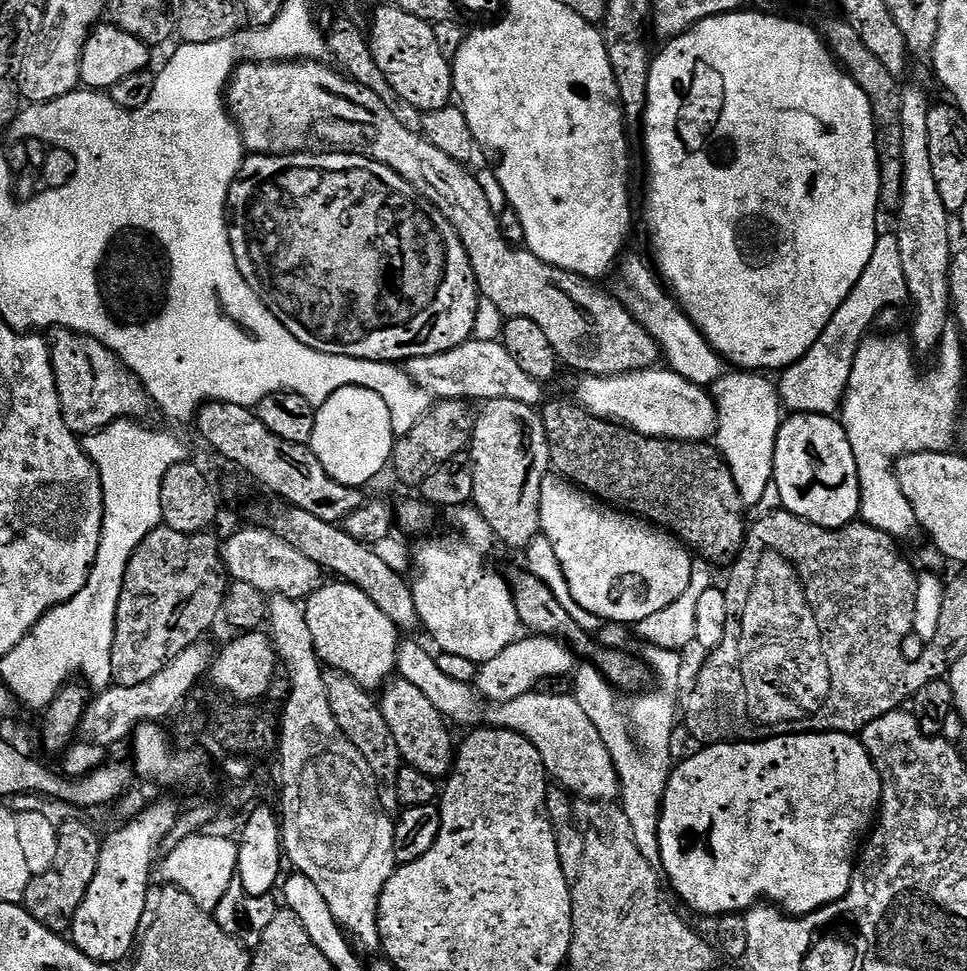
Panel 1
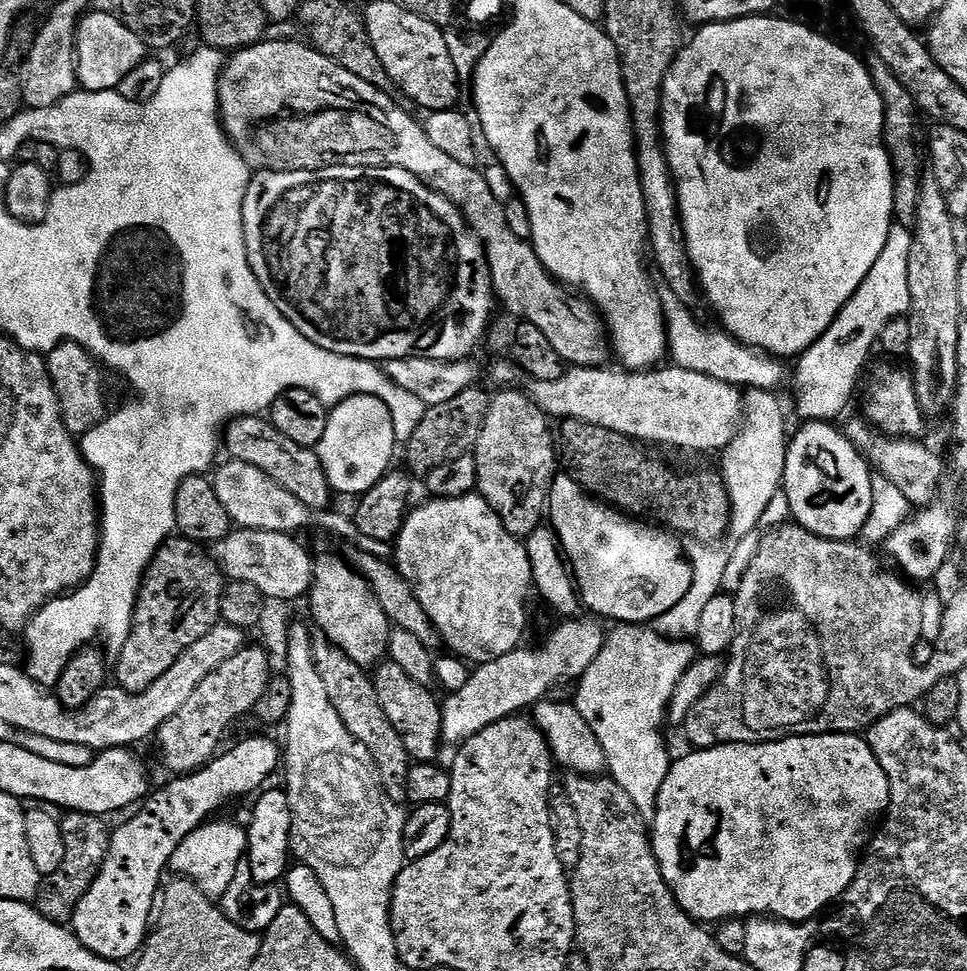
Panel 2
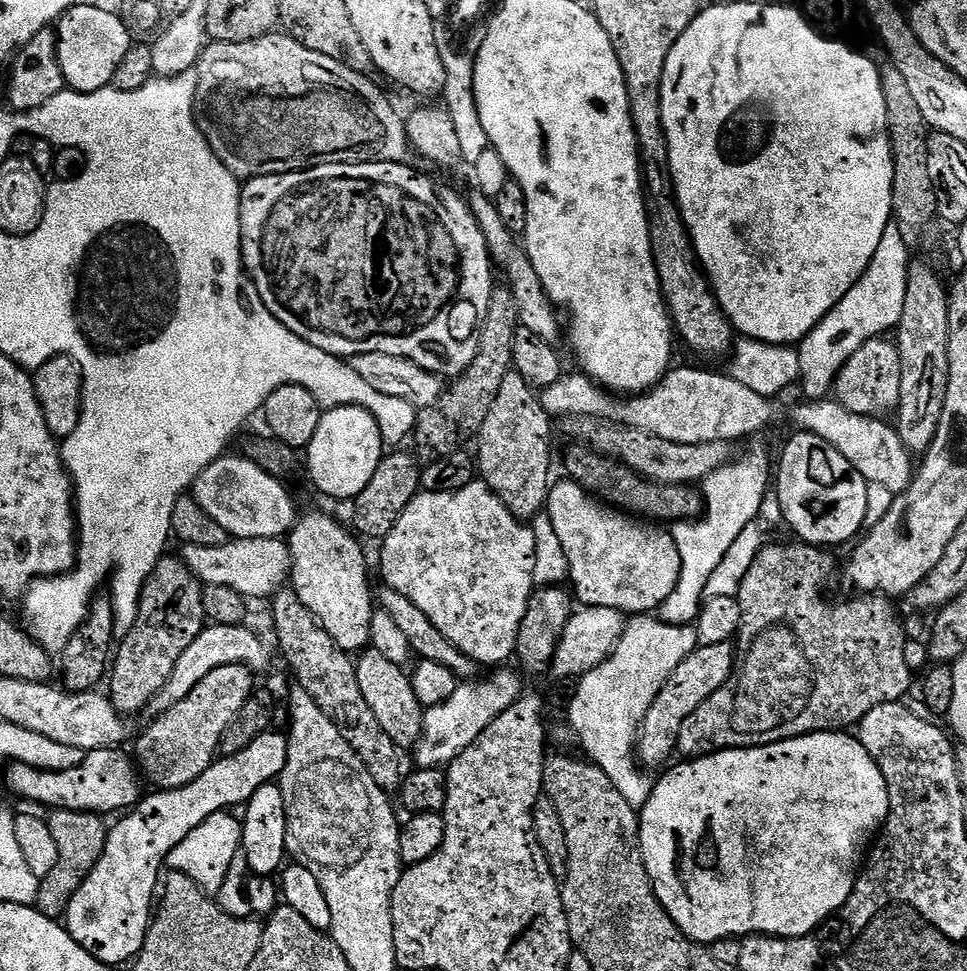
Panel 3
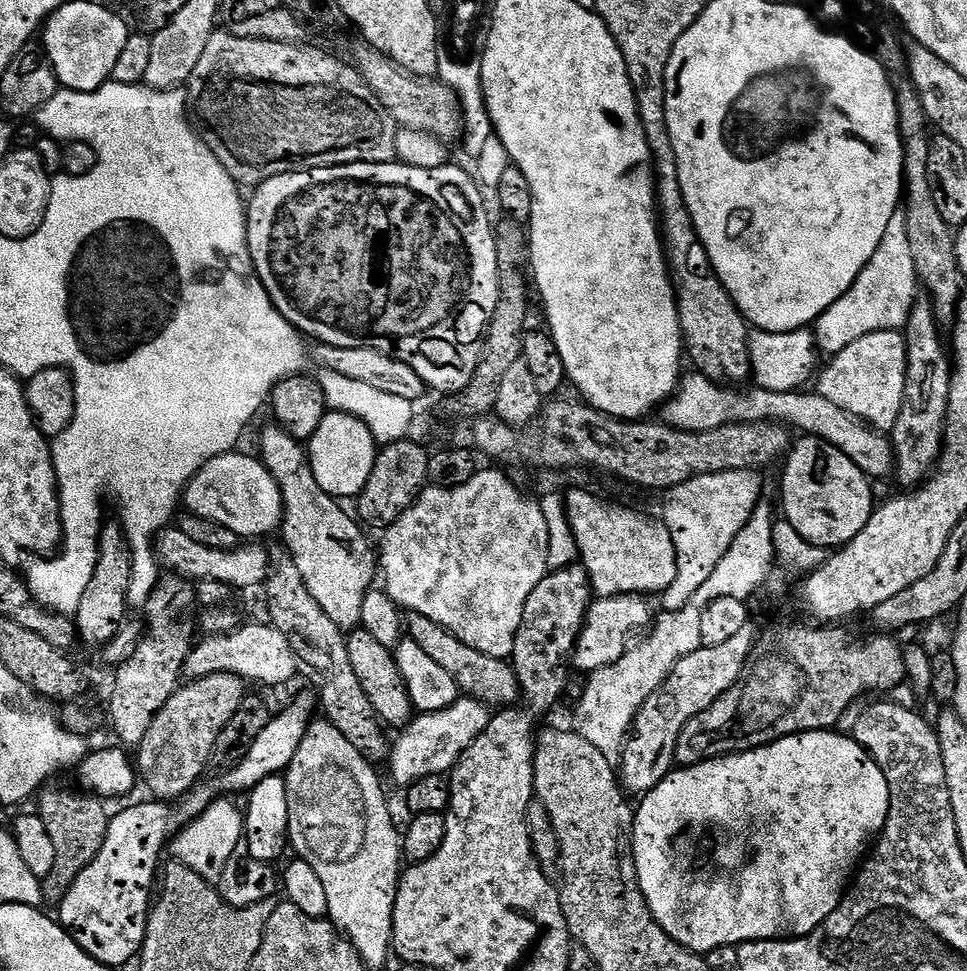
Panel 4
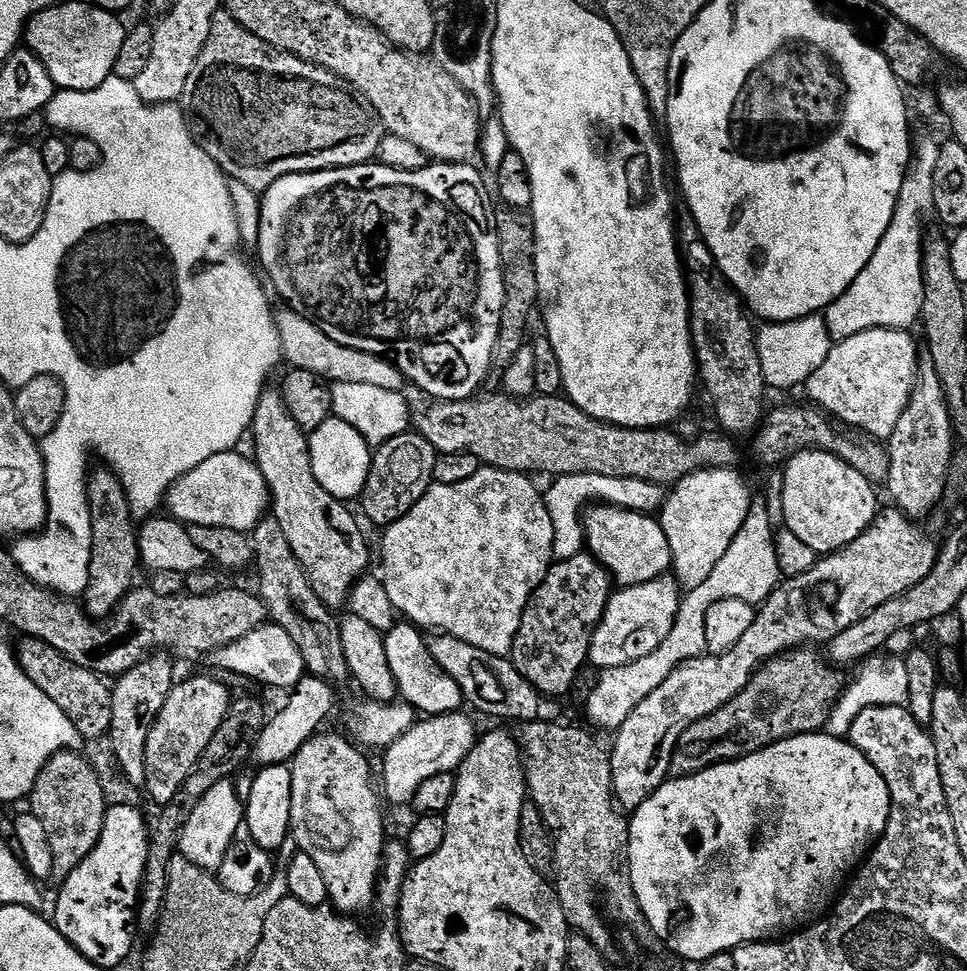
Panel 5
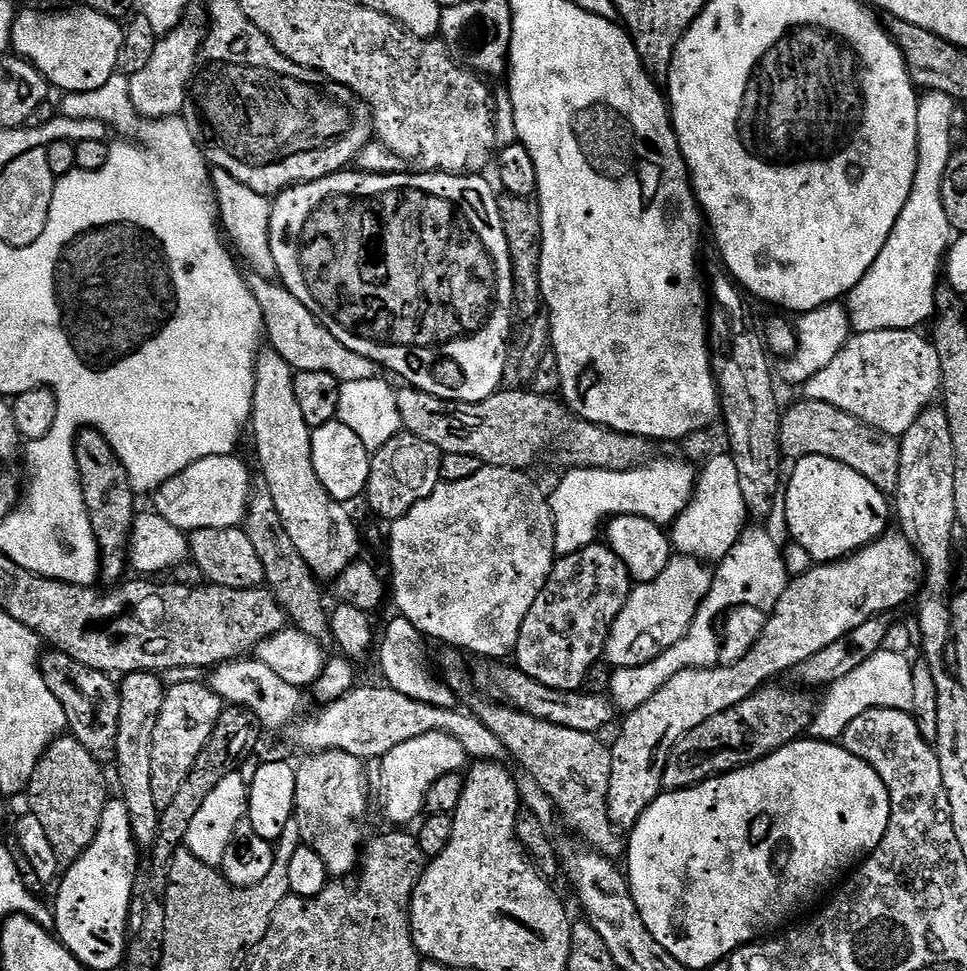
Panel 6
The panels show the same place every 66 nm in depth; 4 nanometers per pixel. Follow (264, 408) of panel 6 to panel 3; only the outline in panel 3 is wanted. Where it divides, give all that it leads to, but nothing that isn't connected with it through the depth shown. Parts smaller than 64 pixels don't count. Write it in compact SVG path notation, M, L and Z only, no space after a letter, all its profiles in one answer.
M308 512L305 516L303 513L288 533L286 543L292 555L290 584L298 594L302 606L306 606L306 610L316 616L316 621L330 634L330 638L334 638L340 649L349 654L356 654L372 643L370 624L374 611L374 588L372 592L371 586L368 585L368 560L364 557L363 546L359 544L361 541L345 528L324 512Z

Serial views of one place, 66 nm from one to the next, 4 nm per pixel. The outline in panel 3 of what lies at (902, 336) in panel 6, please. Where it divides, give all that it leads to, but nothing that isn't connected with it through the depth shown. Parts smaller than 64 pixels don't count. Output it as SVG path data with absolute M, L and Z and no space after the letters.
M886 338L867 340L836 376L833 391L835 399L852 413L878 416L884 414L880 412L895 409L901 392L901 356L895 343Z

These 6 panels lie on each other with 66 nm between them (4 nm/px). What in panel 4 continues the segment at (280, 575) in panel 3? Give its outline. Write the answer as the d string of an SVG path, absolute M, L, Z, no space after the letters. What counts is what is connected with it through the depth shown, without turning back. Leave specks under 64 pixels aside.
M169 526L155 537L154 547L156 559L169 573L181 576L184 580L197 582L209 580L227 585L229 589L241 590L250 586L263 585L268 579L270 567L270 552L259 548L259 543L248 542L243 546L237 546L230 552L214 550L210 546L201 546L191 538L186 538L178 526Z

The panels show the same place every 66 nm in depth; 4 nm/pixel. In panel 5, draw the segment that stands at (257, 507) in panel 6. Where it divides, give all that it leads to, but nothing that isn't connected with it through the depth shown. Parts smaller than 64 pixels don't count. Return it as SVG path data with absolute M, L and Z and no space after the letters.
M265 515L258 526L252 529L250 539L254 572L261 578L258 595L268 608L271 623L282 626L282 630L294 638L294 646L298 646L305 669L311 675L340 686L344 679L349 679L350 673L346 666L346 654L342 654L340 626L337 617L332 617L335 616L333 609L325 606L318 594L314 594L275 516Z

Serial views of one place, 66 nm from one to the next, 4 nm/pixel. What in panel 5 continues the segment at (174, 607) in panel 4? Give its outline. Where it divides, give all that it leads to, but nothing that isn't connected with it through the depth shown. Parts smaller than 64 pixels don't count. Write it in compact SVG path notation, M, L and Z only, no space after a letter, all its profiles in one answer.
M149 658L134 666L129 672L123 672L112 688L112 725L107 735L112 739L112 752L124 771L124 776L138 790L146 782L146 742L150 730L166 706L166 698L174 683L171 659Z

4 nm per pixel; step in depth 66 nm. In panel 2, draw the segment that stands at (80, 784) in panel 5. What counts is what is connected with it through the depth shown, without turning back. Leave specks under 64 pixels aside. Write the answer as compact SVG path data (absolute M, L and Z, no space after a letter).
M69 812L60 820L60 829L66 842L66 854L62 858L62 866L58 866L54 874L41 879L40 889L34 901L36 911L50 922L71 925L72 916L78 910L78 902L82 902L86 890L90 890L110 850L112 832L108 823L107 819L81 812Z

